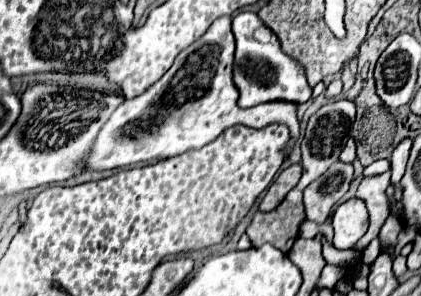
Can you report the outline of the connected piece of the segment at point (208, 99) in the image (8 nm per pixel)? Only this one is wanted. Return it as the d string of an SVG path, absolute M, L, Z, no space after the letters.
M223 16L217 18L197 42L175 58L173 66L161 76L159 82L155 82L141 96L123 100L123 104L115 108L87 152L83 172L101 172L137 162L171 158L187 150L199 150L235 124L252 128L263 128L271 123L287 124L295 142L300 136L297 104L265 102L248 109L237 104L239 90L233 82L233 56L235 38L231 32L231 16Z

